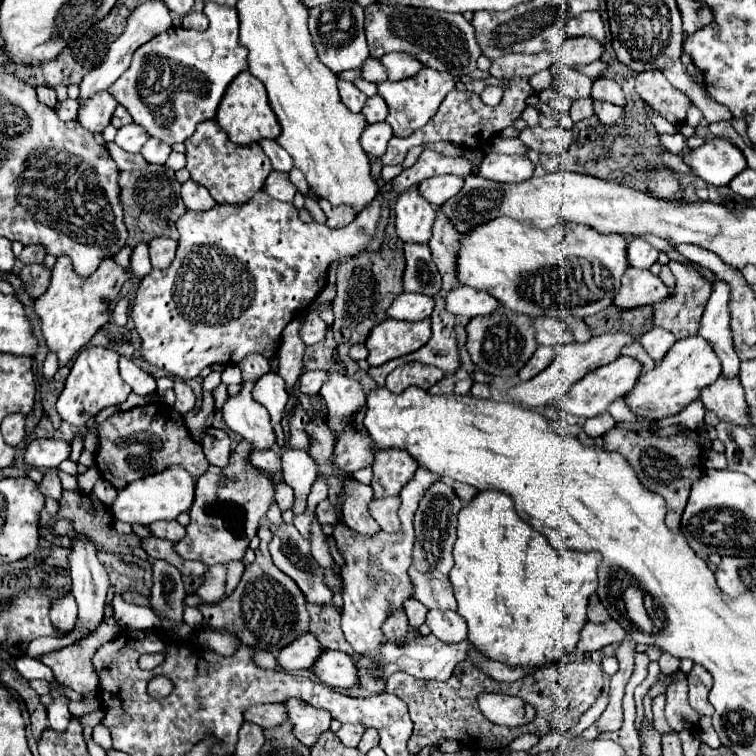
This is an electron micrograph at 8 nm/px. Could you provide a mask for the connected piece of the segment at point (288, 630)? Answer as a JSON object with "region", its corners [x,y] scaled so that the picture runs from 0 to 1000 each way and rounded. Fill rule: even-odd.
{"region":[[[344,721],[339,726],[339,739],[323,753],[323,761],[310,779],[304,790],[299,790],[288,800],[267,800],[265,811],[270,813],[270,821],[283,832],[299,832],[310,837],[320,851],[352,861],[370,861],[370,856],[378,856],[397,840],[407,837],[410,813],[405,808],[405,792],[397,776],[376,761],[357,737],[357,729]],[[323,806],[331,806],[331,829],[323,813]]]}

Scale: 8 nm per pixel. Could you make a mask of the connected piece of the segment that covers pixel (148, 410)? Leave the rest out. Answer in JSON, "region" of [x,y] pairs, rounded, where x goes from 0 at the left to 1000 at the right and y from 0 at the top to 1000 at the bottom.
{"region":[[[201,533],[164,546],[151,546],[130,562],[130,578],[130,594],[124,599],[127,620],[151,647],[164,647],[169,639],[212,626],[225,615],[246,618],[257,634],[270,628],[275,620],[267,591],[254,583],[243,552],[220,533]]]}

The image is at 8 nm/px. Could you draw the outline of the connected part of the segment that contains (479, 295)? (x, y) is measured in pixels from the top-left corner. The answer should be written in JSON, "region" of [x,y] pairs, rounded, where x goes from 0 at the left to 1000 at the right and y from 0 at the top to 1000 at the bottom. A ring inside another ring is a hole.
{"region":[[[608,377],[590,390],[593,411],[616,422],[624,422],[632,417],[648,417],[656,411],[659,403],[661,401],[651,390],[646,390],[646,385],[632,385],[616,377]]]}

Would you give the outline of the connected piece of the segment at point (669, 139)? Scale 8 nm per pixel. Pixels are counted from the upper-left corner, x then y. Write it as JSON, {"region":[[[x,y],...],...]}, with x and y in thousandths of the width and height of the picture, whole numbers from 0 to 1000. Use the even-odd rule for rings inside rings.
{"region":[[[899,176],[873,179],[873,187],[884,200],[899,205],[923,234],[944,247],[963,245],[979,226],[989,221],[981,200],[963,184],[939,181],[926,197],[915,200],[907,194],[907,181]]]}

